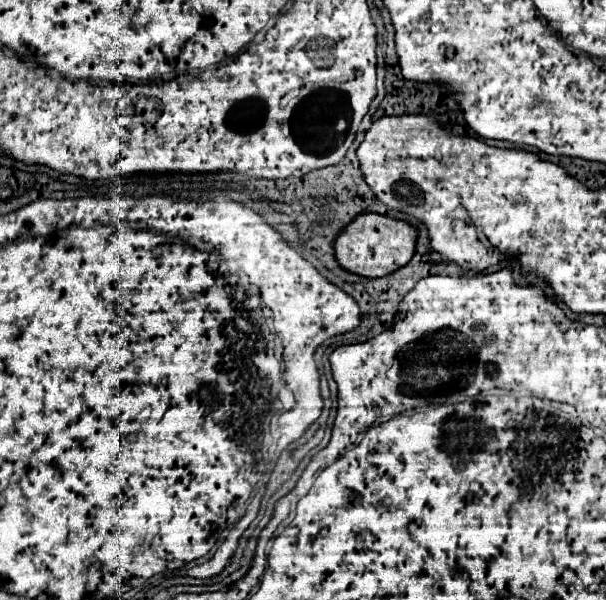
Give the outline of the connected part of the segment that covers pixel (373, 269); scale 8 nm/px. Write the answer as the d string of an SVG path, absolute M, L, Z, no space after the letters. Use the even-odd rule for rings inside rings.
M361 214L339 234L335 242L335 256L345 270L357 276L381 278L403 268L413 258L415 244L417 244L417 230L411 224L391 216Z

